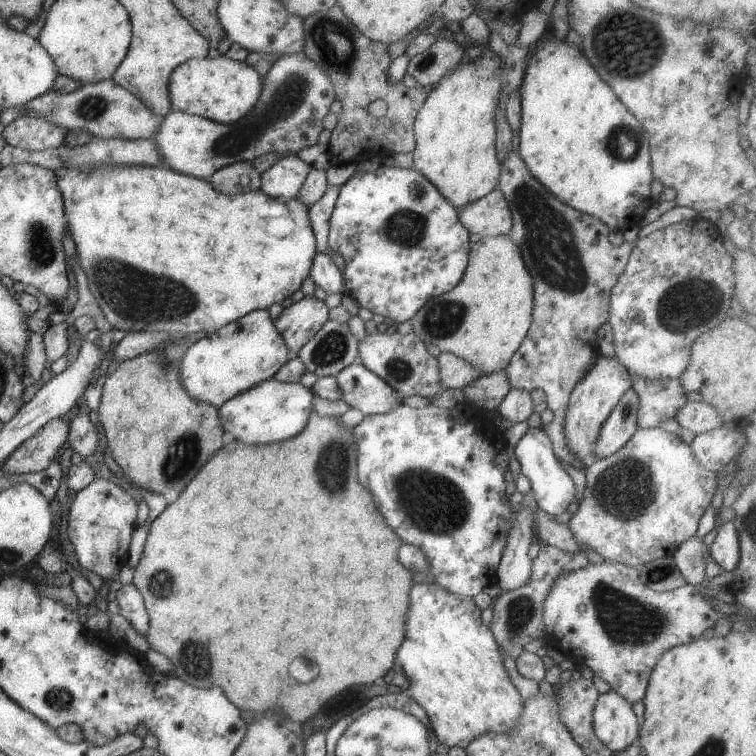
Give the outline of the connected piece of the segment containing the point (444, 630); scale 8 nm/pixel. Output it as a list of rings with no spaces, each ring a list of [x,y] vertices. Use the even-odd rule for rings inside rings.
[[[423,582],[414,583],[409,589],[409,600],[405,640],[397,650],[397,660],[409,678],[407,692],[423,708],[429,720],[433,742],[463,749],[481,734],[509,732],[522,712],[522,699],[503,667],[493,633],[483,625],[481,611],[471,597],[450,593],[434,582]]]

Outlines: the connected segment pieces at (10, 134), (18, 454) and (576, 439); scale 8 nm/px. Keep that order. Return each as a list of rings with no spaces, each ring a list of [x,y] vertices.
[[[22,115],[3,127],[6,144],[24,151],[56,149],[63,145],[67,130],[49,122],[41,115]]]
[[[61,417],[49,419],[33,436],[19,444],[3,465],[7,474],[27,474],[43,470],[68,435],[68,424]]]
[[[598,353],[595,356],[593,366],[585,372],[585,376],[577,382],[569,399],[565,416],[563,416],[563,434],[565,434],[565,446],[569,452],[573,452],[579,460],[588,463],[593,460],[593,444],[597,440],[599,428],[609,416],[609,412],[619,402],[621,396],[631,390],[631,374],[617,361],[617,358],[609,358],[605,354]]]

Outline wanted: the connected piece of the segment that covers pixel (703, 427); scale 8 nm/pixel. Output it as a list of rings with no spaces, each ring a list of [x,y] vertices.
[[[691,396],[677,410],[674,418],[680,428],[691,430],[695,435],[721,425],[719,412],[713,406]]]

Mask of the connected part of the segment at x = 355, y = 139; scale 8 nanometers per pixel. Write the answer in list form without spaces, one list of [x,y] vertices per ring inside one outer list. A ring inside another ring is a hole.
[[[337,2],[324,11],[315,11],[302,18],[303,52],[310,61],[313,61],[328,77],[333,85],[334,97],[342,104],[341,114],[337,117],[335,128],[330,130],[330,139],[327,150],[330,158],[337,162],[347,164],[355,162],[358,153],[381,152],[381,154],[407,153],[414,149],[414,132],[412,129],[414,118],[419,107],[428,95],[429,88],[419,85],[407,88],[403,83],[392,83],[388,79],[388,66],[390,65],[387,45],[379,41],[369,40],[361,34],[358,28],[344,15]],[[381,99],[385,102],[385,112],[377,119],[367,115],[367,105],[373,100]]]

